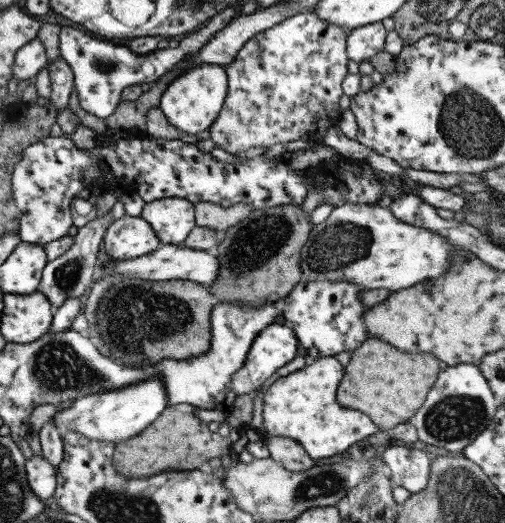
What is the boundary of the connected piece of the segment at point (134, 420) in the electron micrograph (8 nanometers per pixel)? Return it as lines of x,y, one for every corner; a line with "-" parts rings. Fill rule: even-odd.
154,377
124,389
114,389
102,393
93,393
76,399
70,408
55,412
51,416
62,436
70,432
79,432
90,440
111,440
120,443
139,434
152,425
167,408
166,387
160,377

